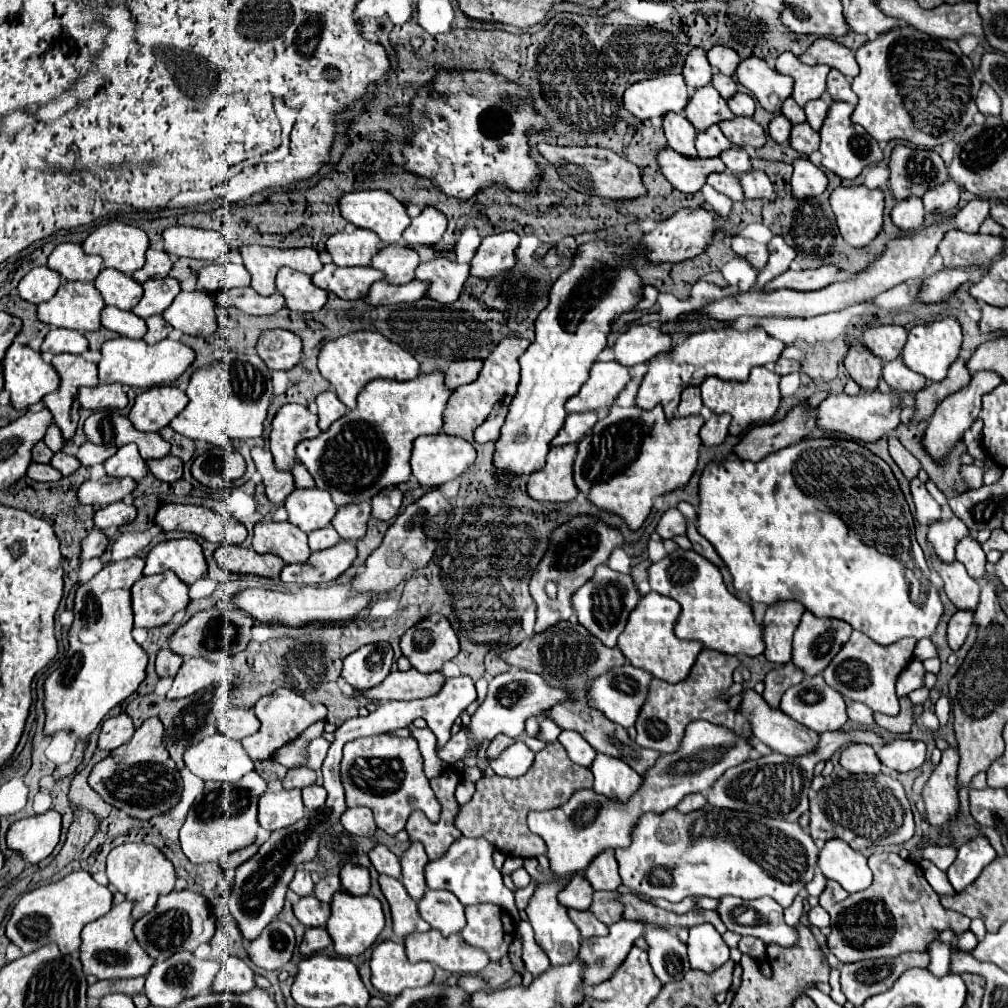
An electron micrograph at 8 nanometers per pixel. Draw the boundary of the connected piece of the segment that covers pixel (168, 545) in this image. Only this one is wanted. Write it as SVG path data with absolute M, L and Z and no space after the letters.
M173 539L155 545L145 561L143 575L173 571L185 585L193 585L207 575L203 549L195 539Z

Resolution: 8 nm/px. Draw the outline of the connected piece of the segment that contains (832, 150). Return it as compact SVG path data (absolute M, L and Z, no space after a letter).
M833 103L829 109L829 115L821 127L821 145L819 151L823 155L823 167L839 175L841 179L855 179L867 165L877 165L883 159L883 153L879 149L879 143L865 133L863 127L855 125L851 121L853 105L847 103Z

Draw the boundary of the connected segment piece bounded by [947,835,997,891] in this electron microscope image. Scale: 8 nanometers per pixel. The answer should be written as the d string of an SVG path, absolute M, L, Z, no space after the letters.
M977 835L965 845L961 845L955 863L947 869L947 877L953 889L963 891L967 885L971 885L979 877L983 867L989 865L995 857L995 849L983 835Z

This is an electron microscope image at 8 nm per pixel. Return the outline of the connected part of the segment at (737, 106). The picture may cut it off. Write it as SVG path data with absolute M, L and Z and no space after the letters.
M737 93L727 103L729 103L729 109L737 117L753 117L753 113L755 113L755 101L749 95L745 95L745 93Z

